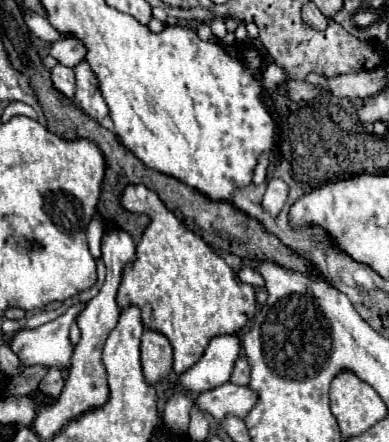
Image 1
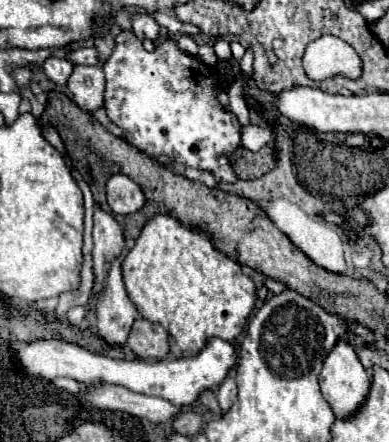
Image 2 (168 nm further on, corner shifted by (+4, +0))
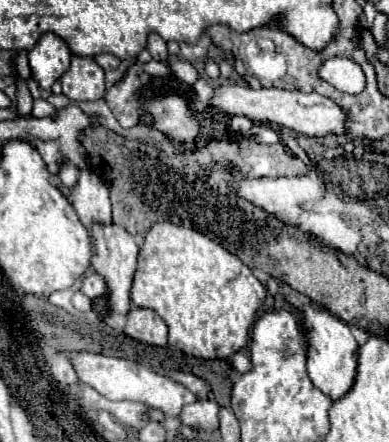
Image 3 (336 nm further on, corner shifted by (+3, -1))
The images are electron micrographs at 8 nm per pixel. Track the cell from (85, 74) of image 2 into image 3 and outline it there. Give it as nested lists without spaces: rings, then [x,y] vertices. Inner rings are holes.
[[[71,57],[69,71],[61,77],[63,95],[71,101],[97,101],[105,93],[103,69],[91,57]]]

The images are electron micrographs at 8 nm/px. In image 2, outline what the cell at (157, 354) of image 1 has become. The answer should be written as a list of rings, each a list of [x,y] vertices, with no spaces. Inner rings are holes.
[[[136,318],[126,346],[140,358],[164,358],[168,354],[168,332],[146,318]]]

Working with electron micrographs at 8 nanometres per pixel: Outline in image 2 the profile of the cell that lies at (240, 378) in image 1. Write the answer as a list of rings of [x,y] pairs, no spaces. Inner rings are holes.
[[[228,376],[222,382],[220,390],[218,390],[218,406],[220,406],[222,414],[226,414],[230,410],[230,406],[234,404],[234,400],[236,400],[236,382],[234,382],[232,376]]]

